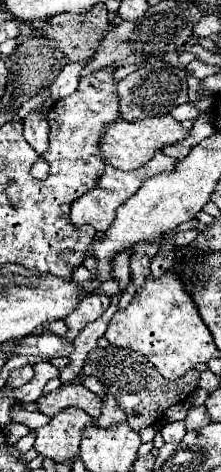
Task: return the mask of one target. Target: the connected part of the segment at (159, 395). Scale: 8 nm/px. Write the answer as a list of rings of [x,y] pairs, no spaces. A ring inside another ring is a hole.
[[[116,346],[94,348],[86,356],[84,374],[96,376],[104,384],[104,388],[118,398],[118,404],[124,408],[128,422],[134,430],[142,430],[146,426],[160,422],[164,418],[164,412],[172,404],[186,402],[186,398],[198,388],[198,380],[200,380],[198,370],[188,370],[178,380],[164,380],[160,376],[160,372],[154,368],[154,364],[148,362],[146,356],[142,356],[134,350],[116,348]]]

